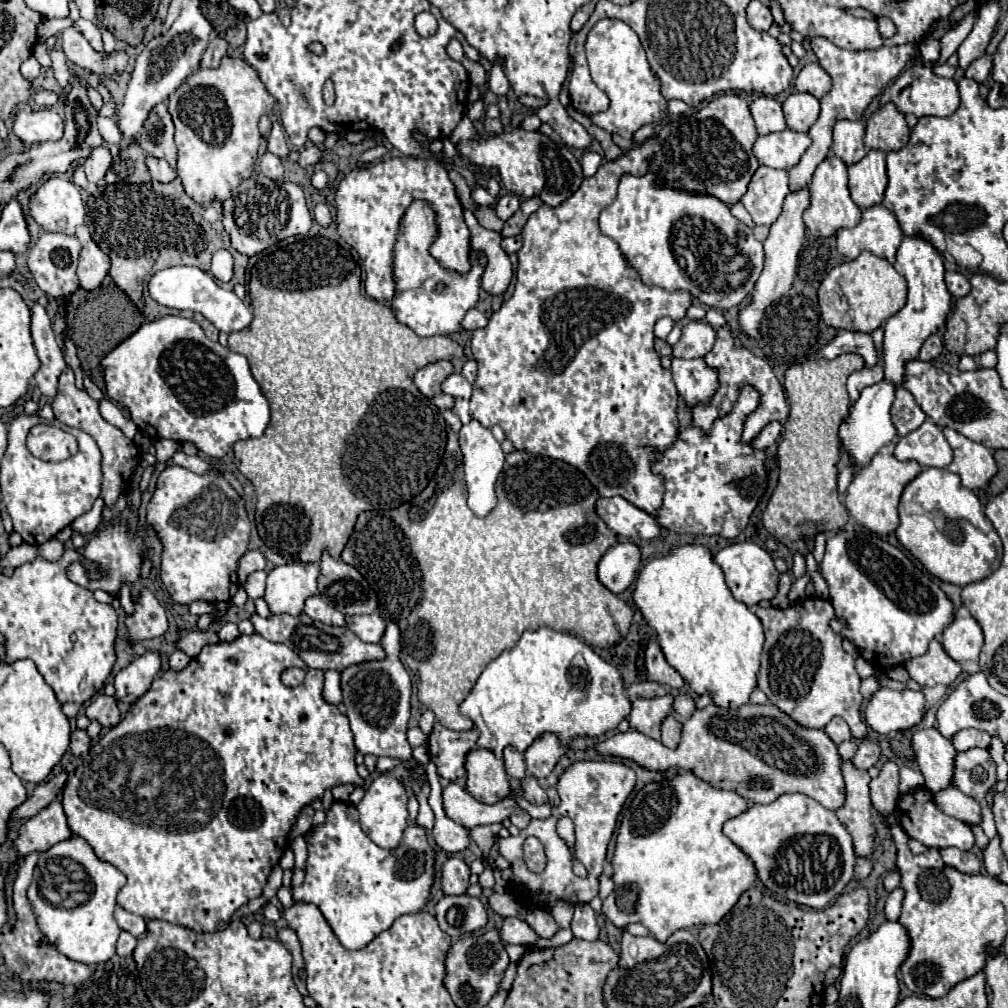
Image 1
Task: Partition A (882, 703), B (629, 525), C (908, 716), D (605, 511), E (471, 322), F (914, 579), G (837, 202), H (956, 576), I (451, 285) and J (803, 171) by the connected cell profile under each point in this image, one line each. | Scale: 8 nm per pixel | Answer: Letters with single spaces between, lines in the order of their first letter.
A C
B D
E
F
G
H
I
J

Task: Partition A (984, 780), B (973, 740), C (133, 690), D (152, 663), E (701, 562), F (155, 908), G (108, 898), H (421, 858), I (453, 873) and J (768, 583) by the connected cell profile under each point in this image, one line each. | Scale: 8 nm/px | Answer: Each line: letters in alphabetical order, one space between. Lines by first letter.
A
B
C D
E
F
G
H
I
J

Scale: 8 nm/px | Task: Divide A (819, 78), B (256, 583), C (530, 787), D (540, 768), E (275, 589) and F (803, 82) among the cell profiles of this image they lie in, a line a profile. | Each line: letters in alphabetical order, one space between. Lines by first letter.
A F
B
C
D
E

